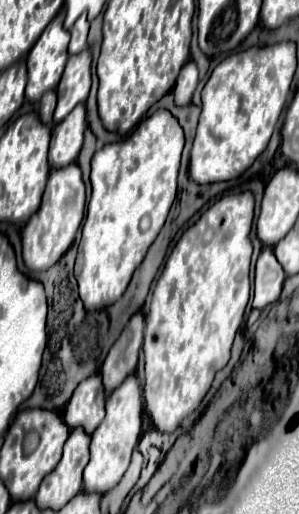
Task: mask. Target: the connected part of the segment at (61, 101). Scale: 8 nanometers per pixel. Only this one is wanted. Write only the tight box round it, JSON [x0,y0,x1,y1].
[54,50,90,124]

